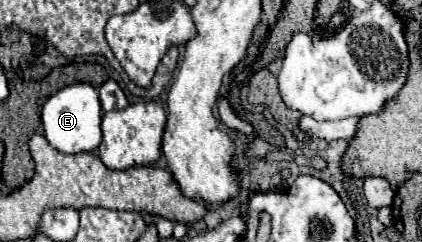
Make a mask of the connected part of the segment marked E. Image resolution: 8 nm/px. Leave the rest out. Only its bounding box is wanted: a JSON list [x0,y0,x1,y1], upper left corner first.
[42,83,102,153]

